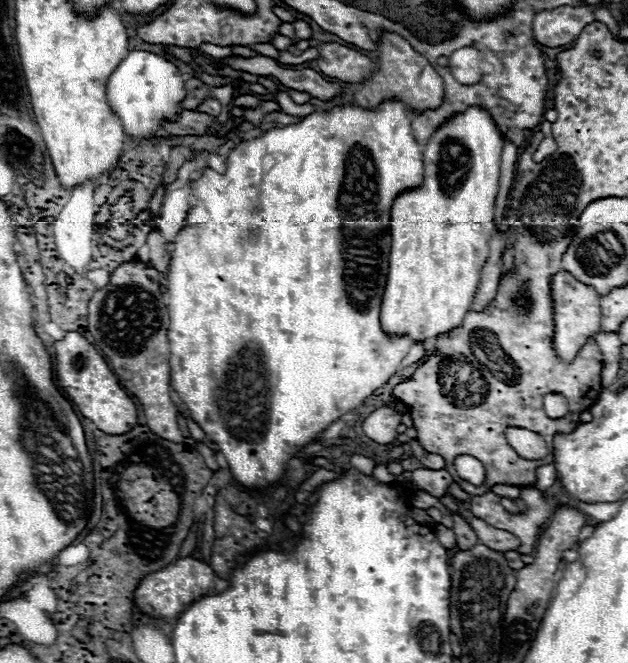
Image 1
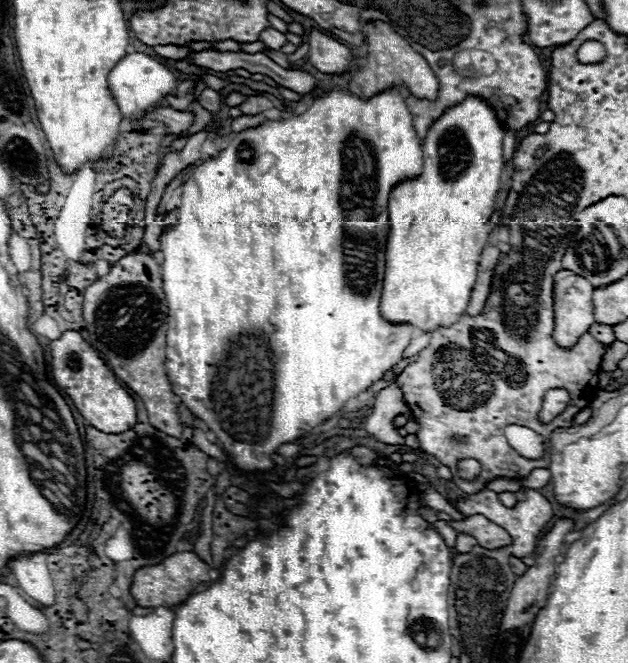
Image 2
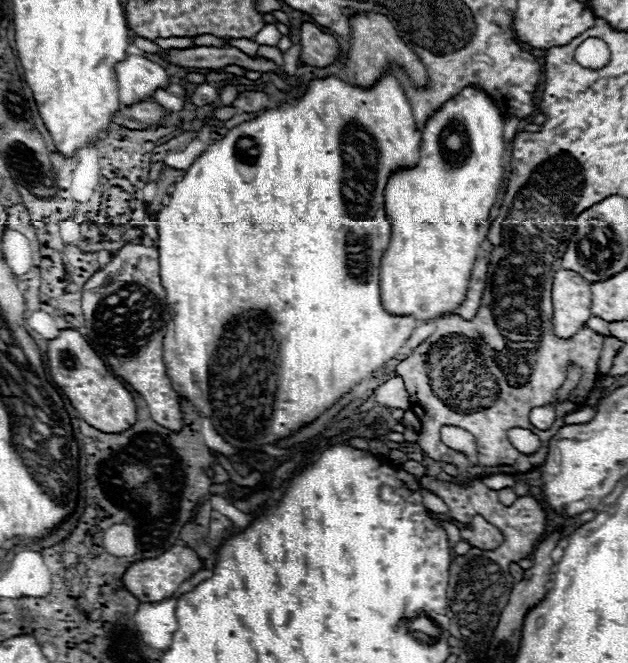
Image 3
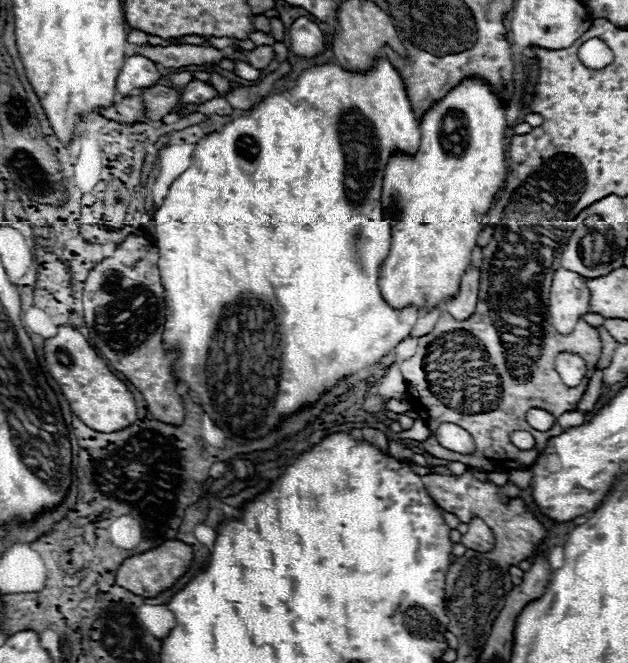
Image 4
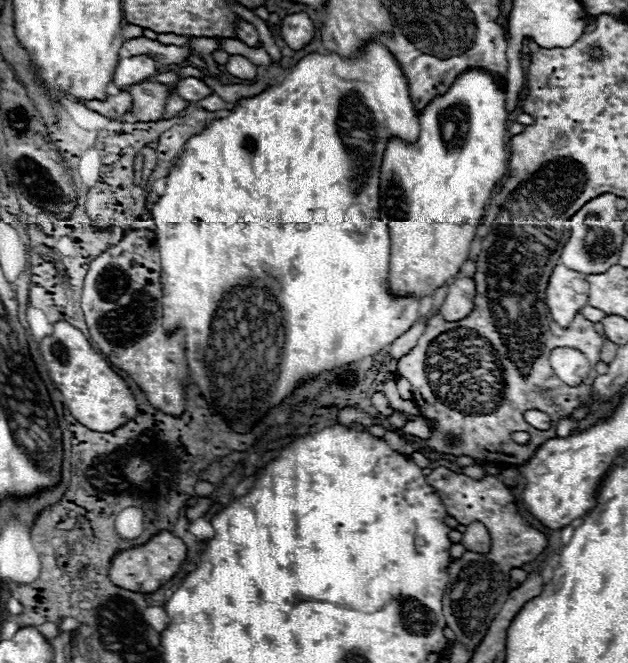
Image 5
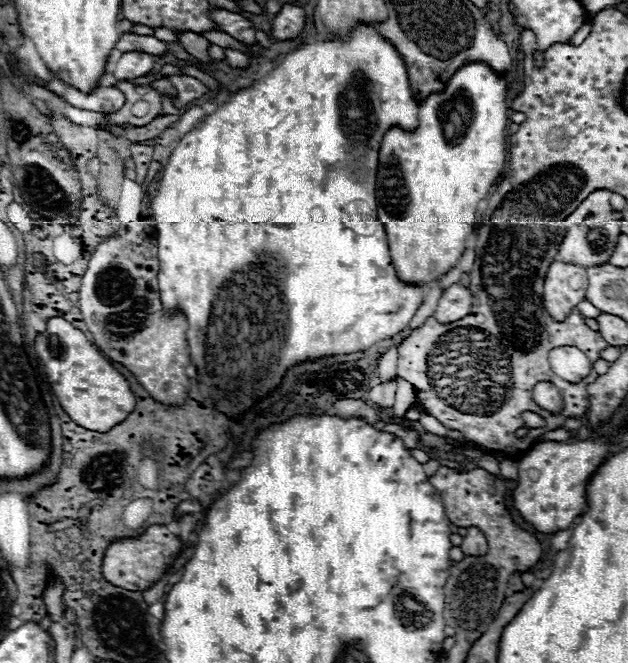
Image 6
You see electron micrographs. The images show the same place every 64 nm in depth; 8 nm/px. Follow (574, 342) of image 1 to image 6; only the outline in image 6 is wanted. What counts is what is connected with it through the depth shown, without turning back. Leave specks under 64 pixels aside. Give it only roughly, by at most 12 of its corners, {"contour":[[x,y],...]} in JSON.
{"contour":[[556,260],[544,308],[562,322],[586,298],[584,268]]}

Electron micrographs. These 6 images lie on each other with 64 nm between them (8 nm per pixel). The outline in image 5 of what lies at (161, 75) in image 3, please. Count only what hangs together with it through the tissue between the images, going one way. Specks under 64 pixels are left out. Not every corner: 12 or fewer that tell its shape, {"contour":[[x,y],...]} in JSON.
{"contour":[[150,56],[122,58],[114,84],[140,84],[156,76]]}

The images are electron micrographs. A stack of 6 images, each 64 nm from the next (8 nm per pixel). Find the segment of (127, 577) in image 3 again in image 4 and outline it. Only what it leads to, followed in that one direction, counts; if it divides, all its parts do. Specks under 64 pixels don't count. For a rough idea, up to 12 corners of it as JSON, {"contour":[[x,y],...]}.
{"contour":[[180,540],[124,560],[116,584],[154,598],[188,572]]}

